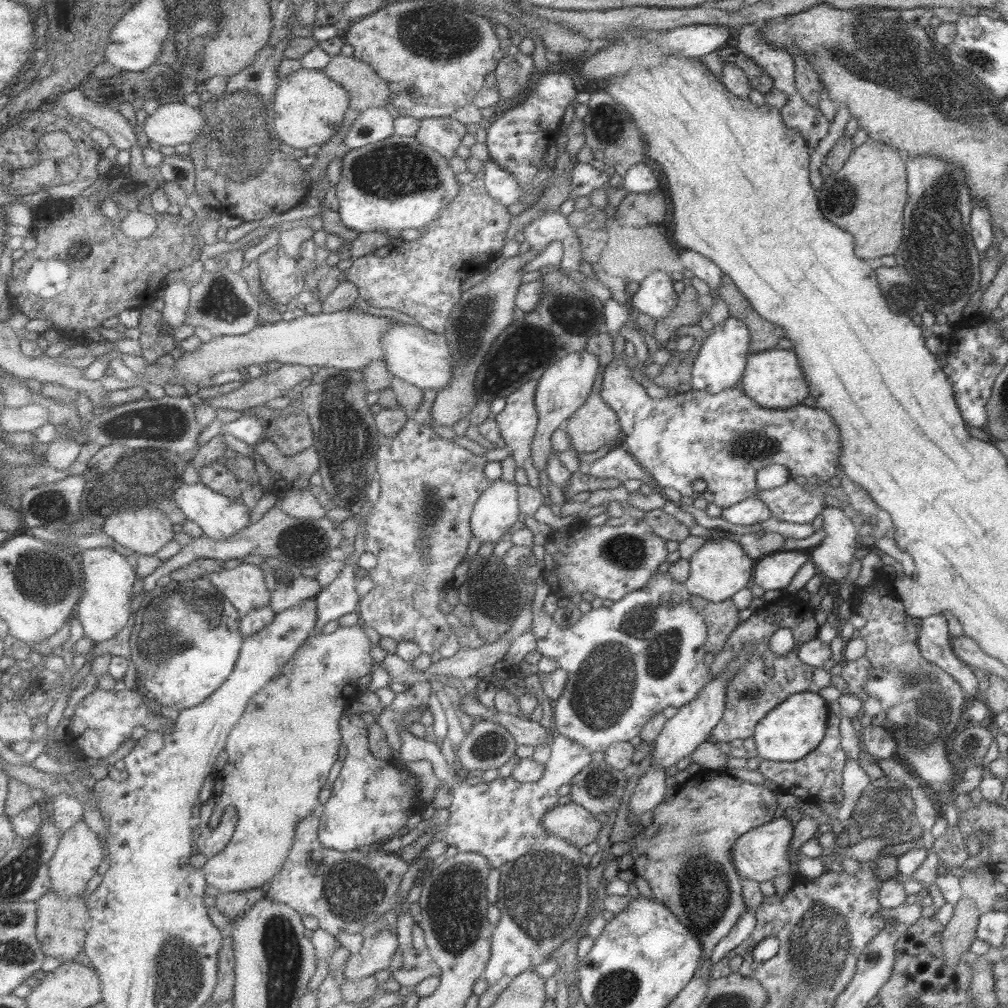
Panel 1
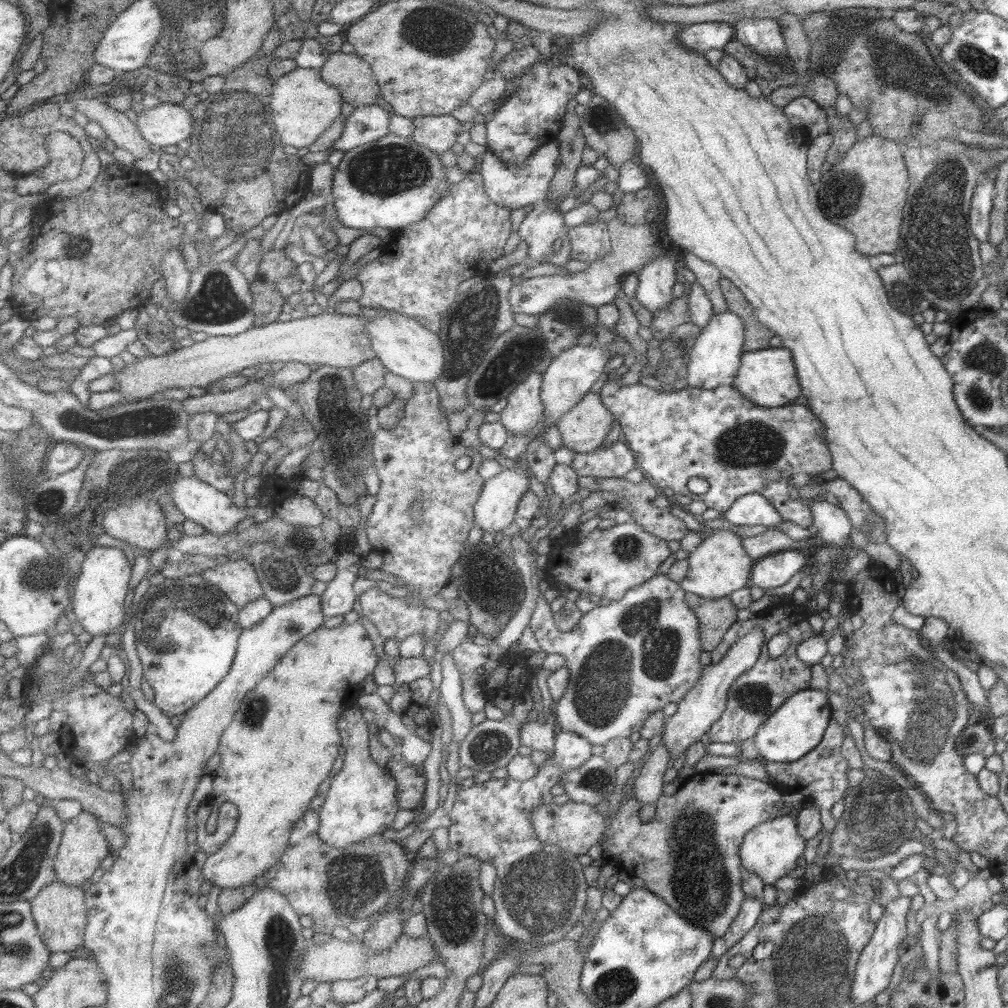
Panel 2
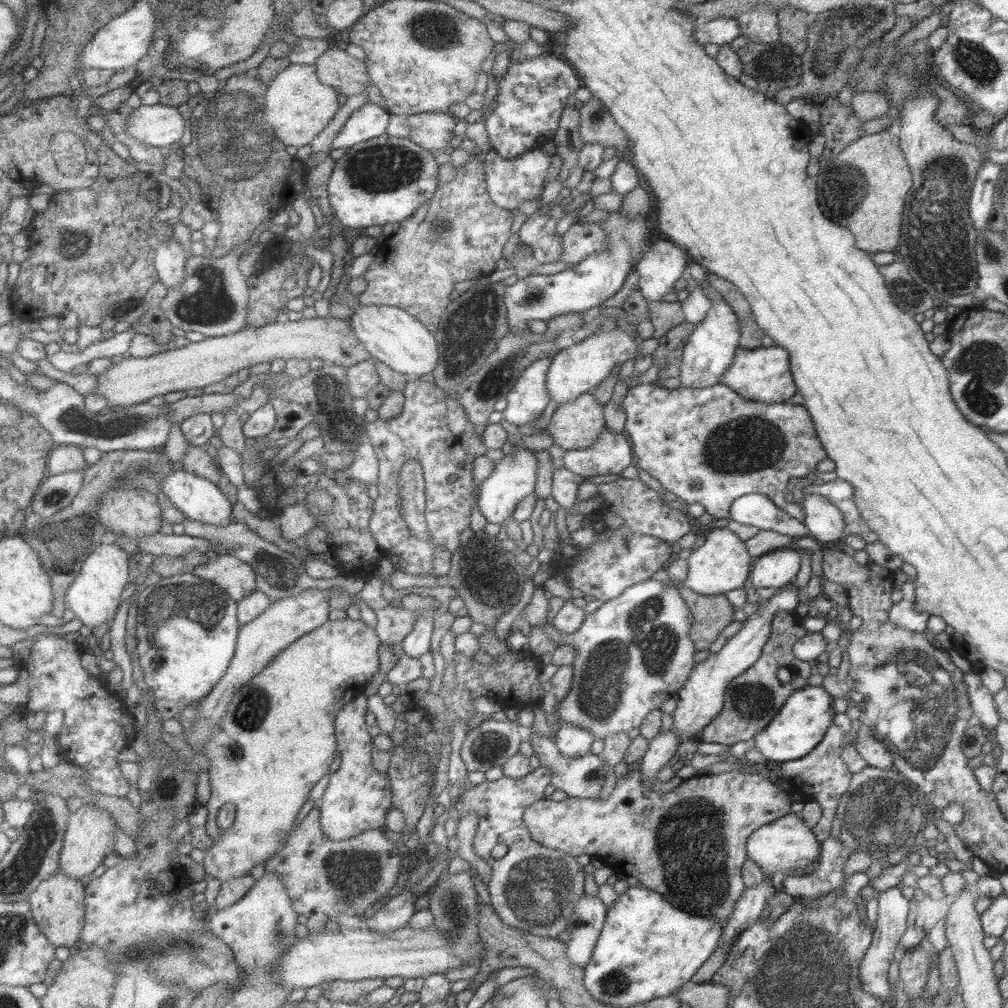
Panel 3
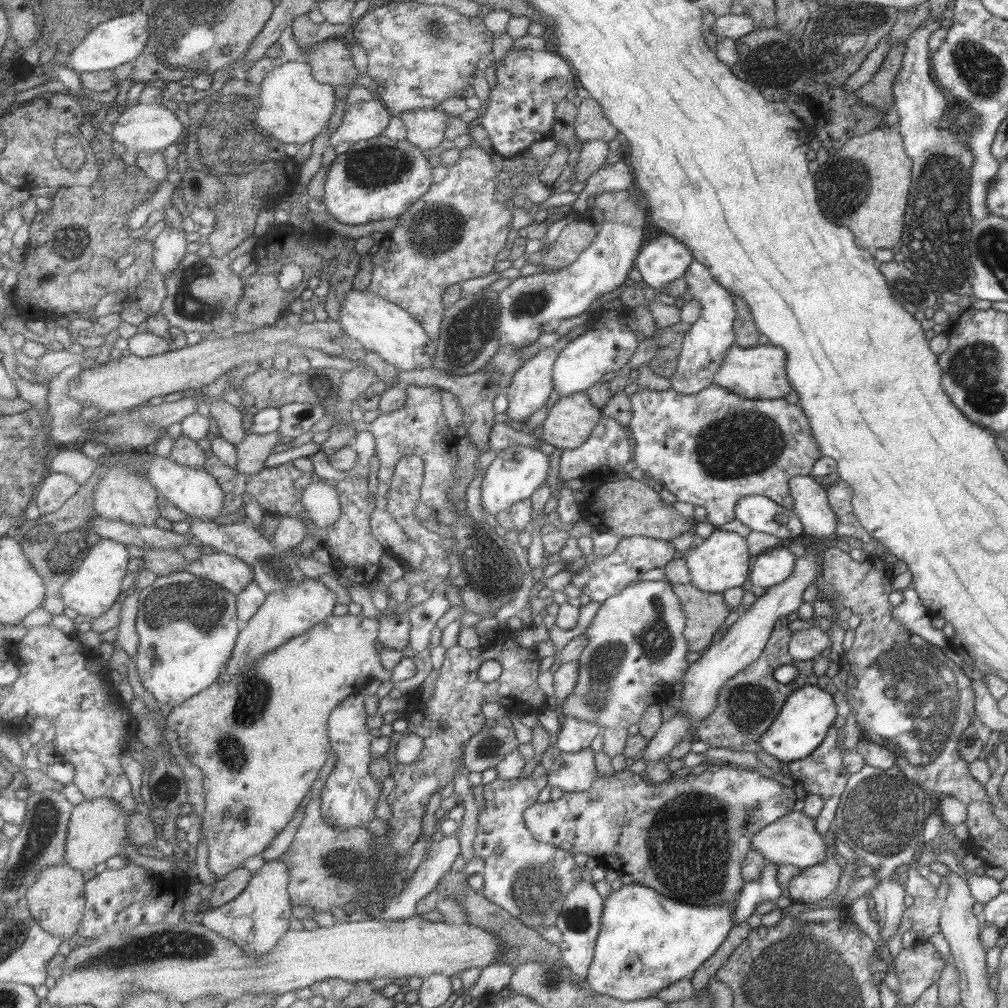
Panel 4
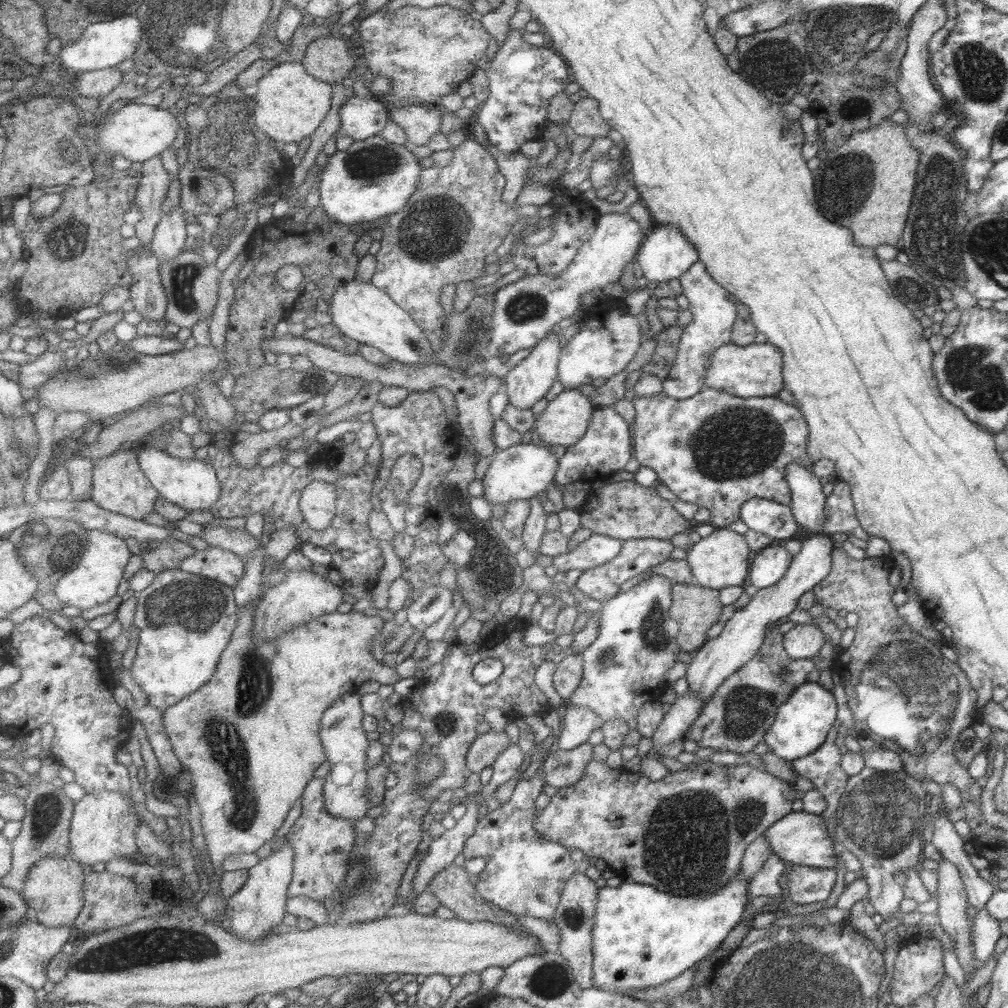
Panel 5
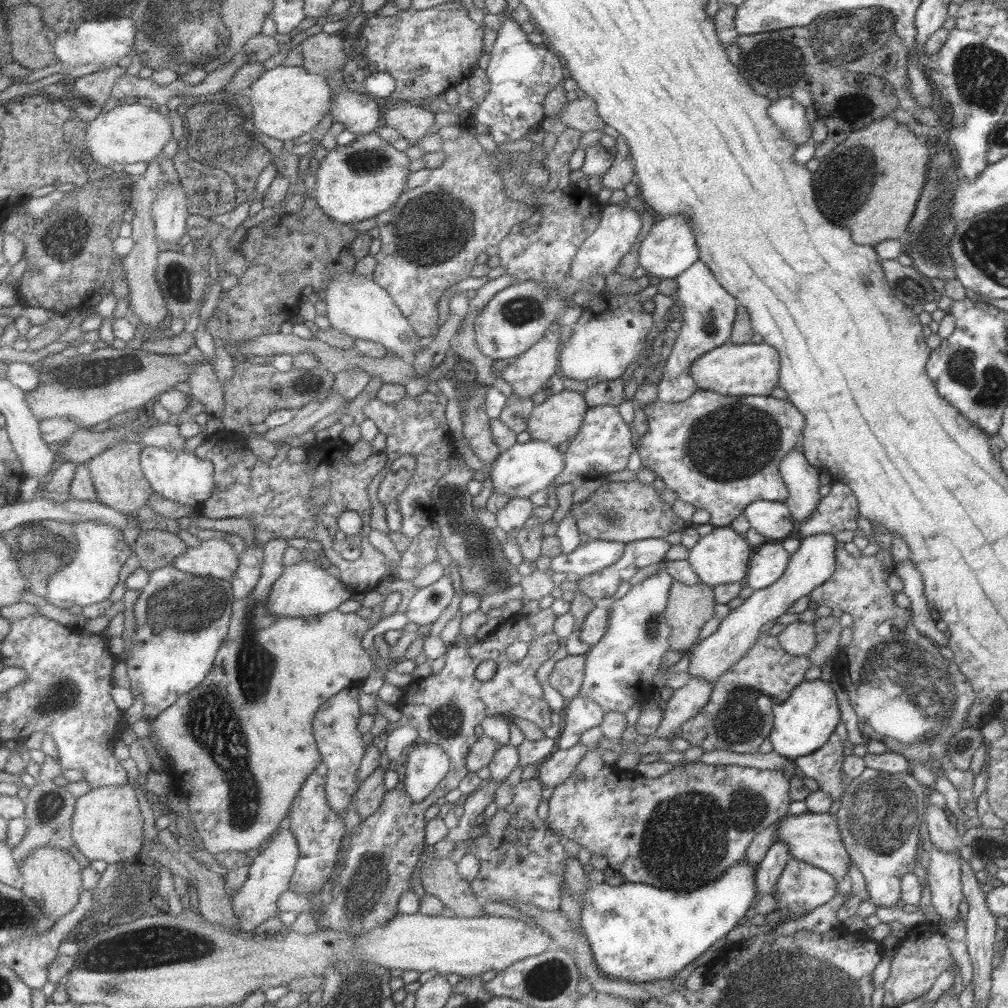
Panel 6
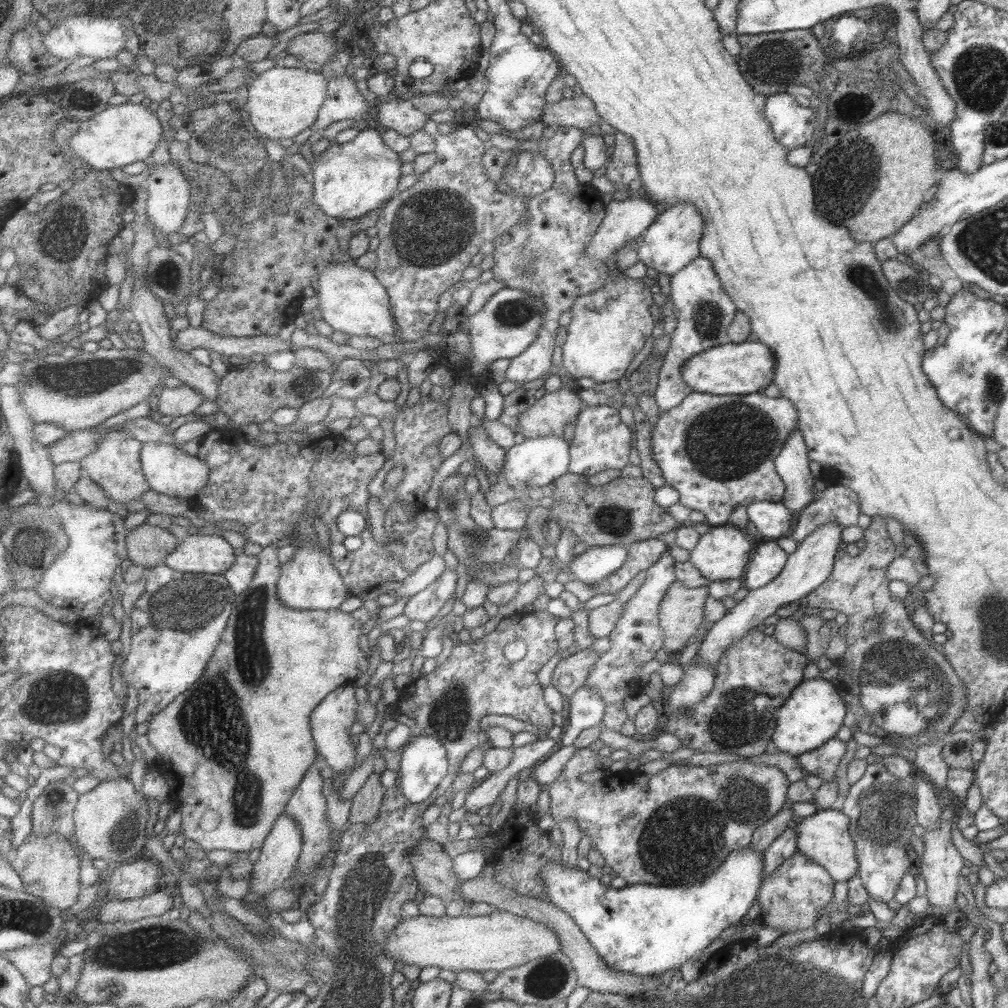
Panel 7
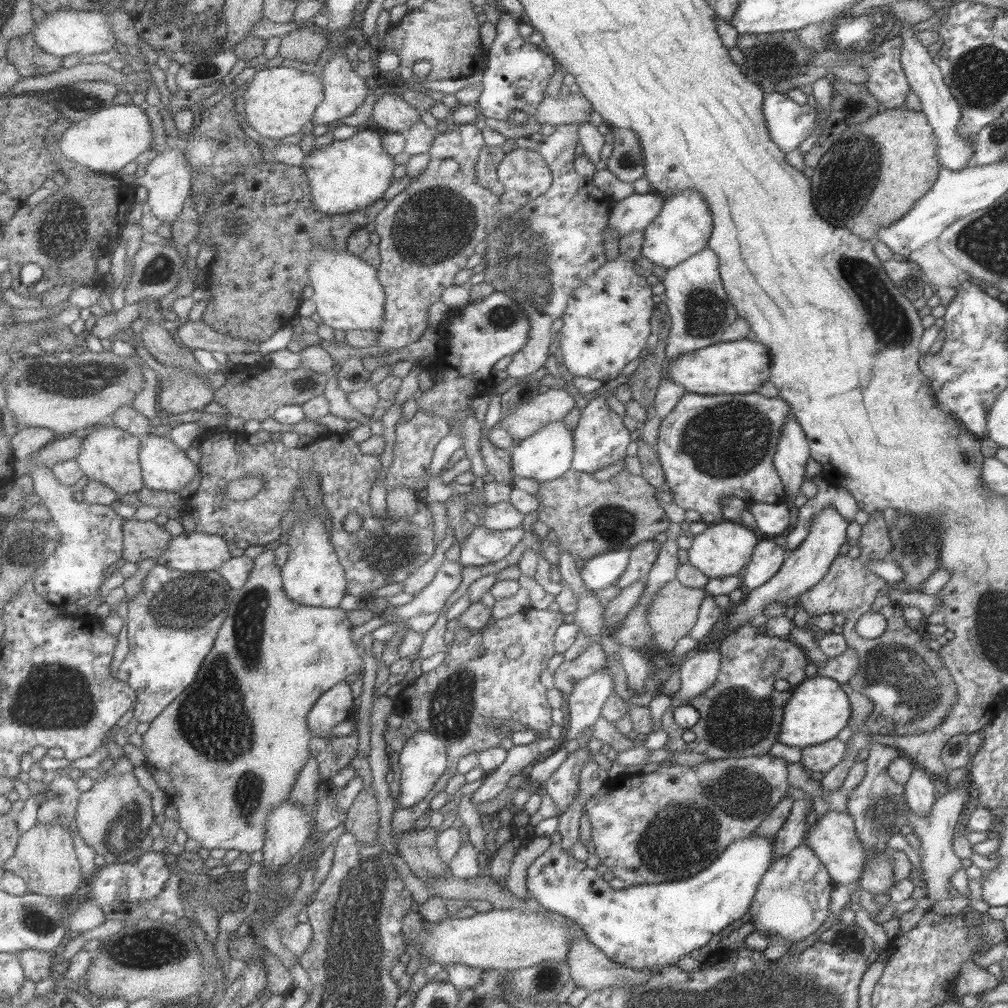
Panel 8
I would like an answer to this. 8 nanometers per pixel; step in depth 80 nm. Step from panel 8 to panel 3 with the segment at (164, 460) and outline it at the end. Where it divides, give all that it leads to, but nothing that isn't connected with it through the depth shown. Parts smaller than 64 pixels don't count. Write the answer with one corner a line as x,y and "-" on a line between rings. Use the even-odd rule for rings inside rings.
172,468
171,472
158,482
161,484
161,492
165,493
187,517
213,526
227,526
233,523
233,503
214,481
189,473
185,469
173,471

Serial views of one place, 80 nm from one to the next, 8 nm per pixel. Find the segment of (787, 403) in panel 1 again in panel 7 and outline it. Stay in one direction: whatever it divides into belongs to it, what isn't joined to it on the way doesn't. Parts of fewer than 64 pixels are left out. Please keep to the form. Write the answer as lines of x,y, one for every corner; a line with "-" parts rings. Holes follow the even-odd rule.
761,341
725,343
690,356
680,368
680,377
695,392
712,395
746,395
761,393
772,383
776,357

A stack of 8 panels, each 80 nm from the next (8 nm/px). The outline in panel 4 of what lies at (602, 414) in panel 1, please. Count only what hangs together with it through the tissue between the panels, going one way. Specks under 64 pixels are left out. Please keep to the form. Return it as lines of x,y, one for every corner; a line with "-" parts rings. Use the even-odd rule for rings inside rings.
585,391
559,396
539,424
537,436
554,448
573,450
584,443
600,421
600,409
590,403

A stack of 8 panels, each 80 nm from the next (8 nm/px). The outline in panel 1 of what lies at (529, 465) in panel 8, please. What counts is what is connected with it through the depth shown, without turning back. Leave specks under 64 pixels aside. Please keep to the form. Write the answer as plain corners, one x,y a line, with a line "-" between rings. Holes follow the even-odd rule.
494,480
494,485
479,498
472,516
472,533
480,541
497,544
504,538
503,532
517,522
518,491
514,483

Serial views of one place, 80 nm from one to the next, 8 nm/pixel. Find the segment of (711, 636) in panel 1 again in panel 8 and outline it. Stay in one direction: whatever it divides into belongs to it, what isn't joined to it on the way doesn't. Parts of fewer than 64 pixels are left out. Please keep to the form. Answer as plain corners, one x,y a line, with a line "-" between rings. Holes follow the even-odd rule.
676,578
663,585
649,600
647,622
653,631
652,640
661,653
671,652
679,638
687,635
698,617
698,608
706,592
702,588
687,588

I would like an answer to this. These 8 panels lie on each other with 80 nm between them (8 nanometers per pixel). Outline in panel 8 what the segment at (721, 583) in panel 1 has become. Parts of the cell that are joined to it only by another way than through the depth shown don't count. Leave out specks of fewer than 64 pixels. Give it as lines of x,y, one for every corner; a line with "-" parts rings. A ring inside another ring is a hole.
730,520
709,523
701,533
694,534
691,546
687,550
687,562
708,578
739,575
748,563
758,540
756,532
742,523

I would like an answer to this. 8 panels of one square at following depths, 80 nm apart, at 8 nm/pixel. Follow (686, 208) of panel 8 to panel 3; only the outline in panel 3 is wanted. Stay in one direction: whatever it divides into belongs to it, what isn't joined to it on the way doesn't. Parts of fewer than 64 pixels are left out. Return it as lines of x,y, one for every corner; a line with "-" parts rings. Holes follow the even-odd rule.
657,240
657,242
651,243
649,249
641,255
641,259
636,260
633,264
633,271
638,276
636,288
648,303
661,302
663,295
672,290
677,279
686,275
688,262
688,255
679,245
675,245
669,240

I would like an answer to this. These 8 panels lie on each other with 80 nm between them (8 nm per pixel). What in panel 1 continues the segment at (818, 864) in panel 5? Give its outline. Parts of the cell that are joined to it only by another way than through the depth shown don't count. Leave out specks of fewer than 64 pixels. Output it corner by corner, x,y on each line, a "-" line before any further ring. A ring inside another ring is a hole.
779,817
752,828
737,837
730,850
730,861
742,880
759,883
766,880
771,881
774,876
780,874
794,872
794,858
791,854
788,854
793,827
793,821

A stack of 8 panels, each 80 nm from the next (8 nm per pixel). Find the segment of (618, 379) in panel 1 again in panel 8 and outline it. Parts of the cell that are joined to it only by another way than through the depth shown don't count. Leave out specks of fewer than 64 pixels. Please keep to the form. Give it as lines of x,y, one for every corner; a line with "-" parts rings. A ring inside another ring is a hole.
686,392
671,409
671,412
668,412
667,416
664,416
660,420
656,442
654,443
656,458
659,460
661,469
663,469
664,484
673,493
673,502
685,511
695,510
695,512
699,512
700,520
709,524
724,520
722,517
721,503
717,501
717,498
720,498
720,496
735,496
744,500
747,504
754,502
773,504
783,501
784,486
780,481
777,471
773,467
772,459
775,455
776,446
781,436
781,429
783,423
786,421
788,412
790,412
789,403
785,402
779,396
767,398
757,392
735,395
704,395

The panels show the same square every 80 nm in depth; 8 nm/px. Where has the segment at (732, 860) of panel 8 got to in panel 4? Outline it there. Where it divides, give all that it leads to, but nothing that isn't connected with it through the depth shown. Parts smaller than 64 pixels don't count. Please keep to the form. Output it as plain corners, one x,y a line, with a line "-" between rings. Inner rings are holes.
639,883
621,885
604,898
595,951
585,978
586,988
619,1002
631,1002
656,996
660,990
682,978
691,979
695,969
725,940
732,927
733,911
734,902
715,906
685,904
661,896
652,888

